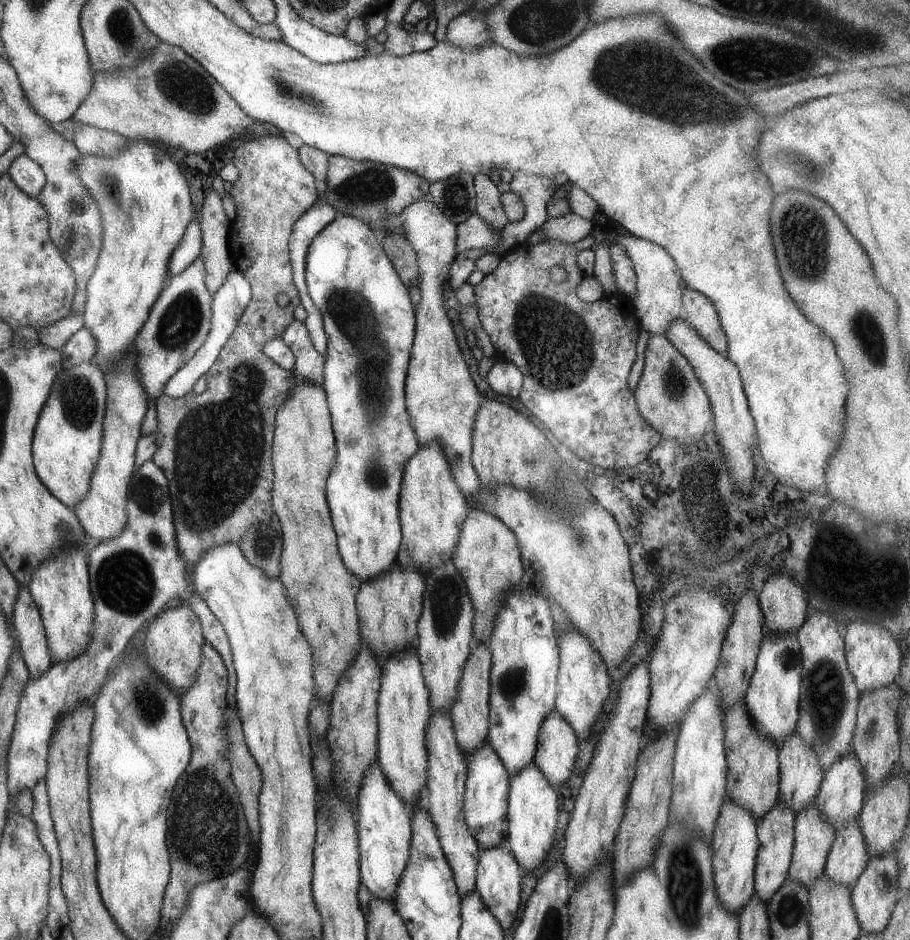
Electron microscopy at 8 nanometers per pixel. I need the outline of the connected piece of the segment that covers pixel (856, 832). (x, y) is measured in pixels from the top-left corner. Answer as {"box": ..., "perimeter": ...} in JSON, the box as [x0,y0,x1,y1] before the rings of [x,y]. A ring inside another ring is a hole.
{"box":[823,822,869,888],"perimeter":[[[858,822],[836,831],[823,870],[826,878],[852,888],[869,861],[867,846]]]}

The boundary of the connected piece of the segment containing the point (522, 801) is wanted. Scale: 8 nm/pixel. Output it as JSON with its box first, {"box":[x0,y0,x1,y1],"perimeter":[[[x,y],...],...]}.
{"box":[504,762,560,876],"perimeter":[[[534,762],[517,775],[509,777],[507,808],[509,831],[504,851],[517,860],[523,876],[542,866],[556,840],[556,822],[560,810],[558,810],[558,797],[552,787]]]}

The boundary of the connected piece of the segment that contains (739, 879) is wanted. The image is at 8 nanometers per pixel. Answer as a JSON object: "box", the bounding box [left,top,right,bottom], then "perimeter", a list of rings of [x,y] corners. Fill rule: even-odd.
{"box":[711,796,758,913],"perimeter":[[[728,796],[719,812],[711,838],[711,859],[713,864],[716,896],[722,906],[732,913],[741,913],[742,908],[755,894],[755,864],[758,852],[758,821],[745,808],[734,804]]]}

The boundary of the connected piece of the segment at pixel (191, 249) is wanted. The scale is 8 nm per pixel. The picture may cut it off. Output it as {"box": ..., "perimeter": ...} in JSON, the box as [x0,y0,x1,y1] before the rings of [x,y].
{"box":[166,214,202,278],"perimeter":[[[195,214],[190,220],[190,224],[186,226],[182,234],[182,238],[178,240],[176,248],[170,254],[168,266],[166,268],[167,278],[174,278],[180,272],[184,272],[202,251],[202,226],[200,226],[200,218]]]}

